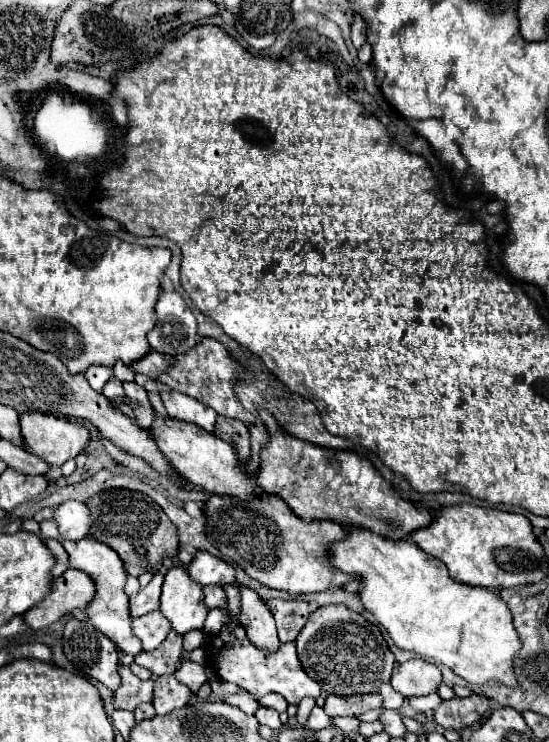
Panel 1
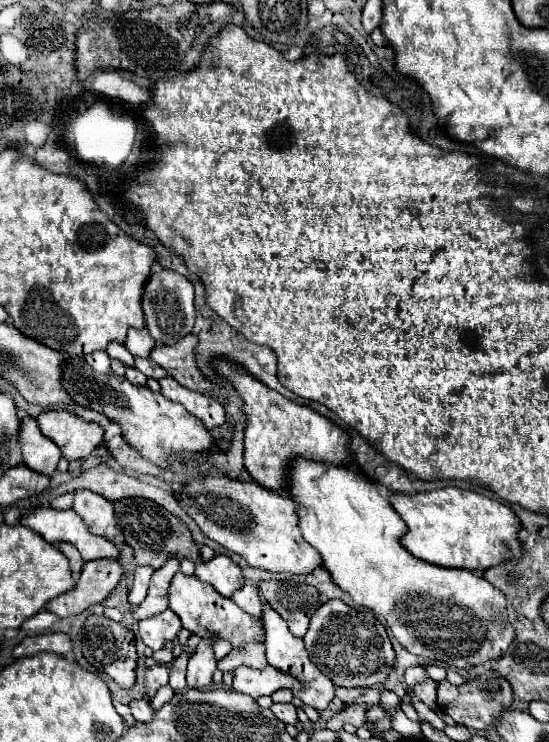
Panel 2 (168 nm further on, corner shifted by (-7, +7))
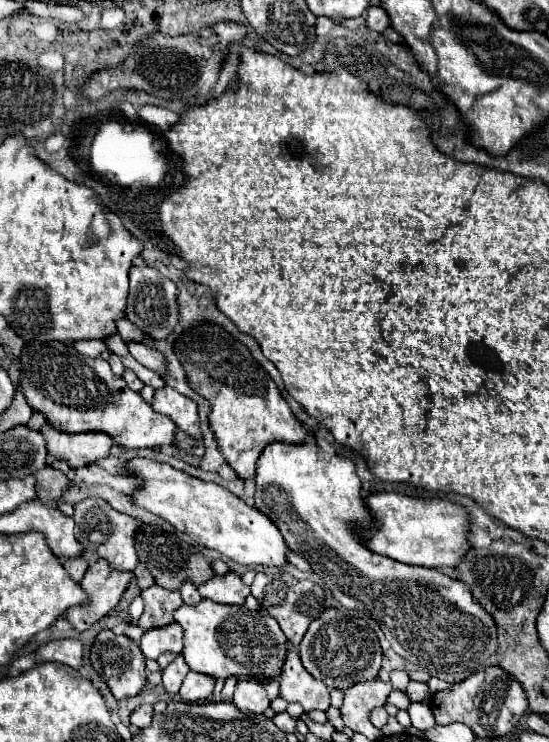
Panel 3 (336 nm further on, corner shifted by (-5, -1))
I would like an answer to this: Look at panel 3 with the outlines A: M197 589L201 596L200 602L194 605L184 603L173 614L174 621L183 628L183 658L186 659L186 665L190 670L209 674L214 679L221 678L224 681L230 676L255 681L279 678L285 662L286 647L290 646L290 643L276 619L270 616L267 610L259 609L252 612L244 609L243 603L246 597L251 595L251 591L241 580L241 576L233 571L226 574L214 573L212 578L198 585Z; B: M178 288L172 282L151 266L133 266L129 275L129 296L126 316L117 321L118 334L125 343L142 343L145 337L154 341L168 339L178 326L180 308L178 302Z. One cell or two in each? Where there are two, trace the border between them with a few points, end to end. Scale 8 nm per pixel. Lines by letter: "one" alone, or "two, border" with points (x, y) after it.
A: two, border (201, 599), (206, 598), (218, 603), (242, 605)
B: two, border (124, 317), (131, 321), (145, 336)

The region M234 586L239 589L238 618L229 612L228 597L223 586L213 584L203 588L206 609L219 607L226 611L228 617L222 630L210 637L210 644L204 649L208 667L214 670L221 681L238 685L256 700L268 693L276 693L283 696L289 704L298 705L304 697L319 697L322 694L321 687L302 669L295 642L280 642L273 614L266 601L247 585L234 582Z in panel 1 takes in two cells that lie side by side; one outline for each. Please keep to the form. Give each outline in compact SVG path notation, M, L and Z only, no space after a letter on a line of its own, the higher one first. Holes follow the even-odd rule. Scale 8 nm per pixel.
M234 582L234 586L239 589L239 624L245 628L249 640L260 649L277 649L280 639L273 614L267 607L266 601L247 585Z
M208 585L203 588L203 592L206 609L212 610L219 607L226 611L228 617L222 630L210 637L210 644L204 649L209 663L208 667L214 670L217 678L238 685L256 700L268 693L276 693L283 696L289 704L298 705L304 697L317 698L322 694L317 681L308 677L302 669L295 642L280 642L277 649L274 650L260 649L249 640L238 618L233 617L233 614L229 612L228 597L223 586Z

